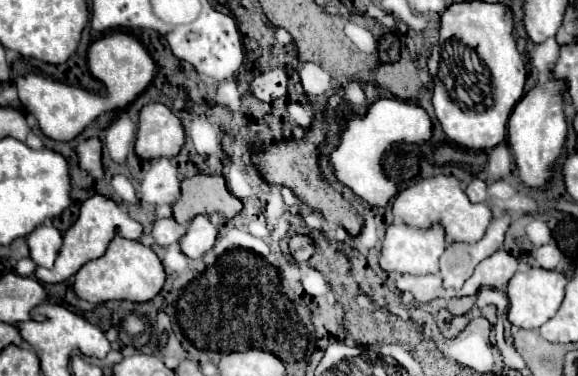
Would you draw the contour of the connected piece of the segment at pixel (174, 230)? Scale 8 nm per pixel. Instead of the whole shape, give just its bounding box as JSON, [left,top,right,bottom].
[151,217,185,247]

